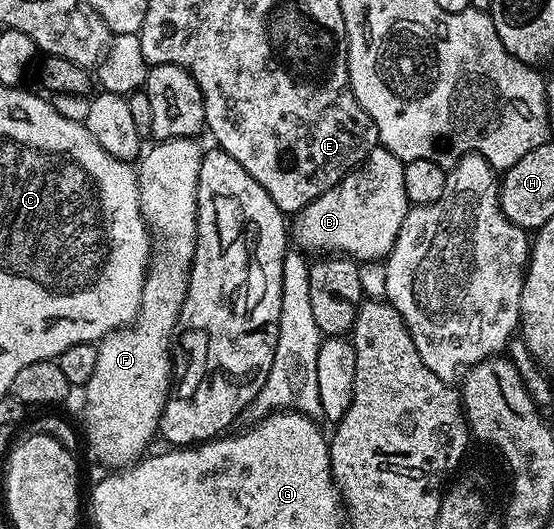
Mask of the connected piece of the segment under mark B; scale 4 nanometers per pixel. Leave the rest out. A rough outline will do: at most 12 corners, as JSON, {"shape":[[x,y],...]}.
{"shape":[[384,146],[294,215],[294,245],[386,259],[409,209]]}

